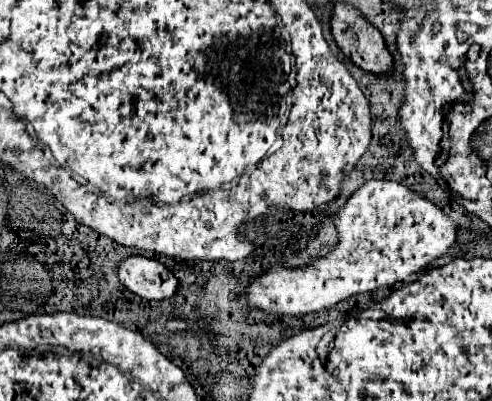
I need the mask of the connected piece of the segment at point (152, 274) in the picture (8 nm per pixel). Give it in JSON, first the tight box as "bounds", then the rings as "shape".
{"bounds":[117,255,177,301],"shape":[[[131,255],[123,259],[123,263],[119,263],[117,267],[117,279],[143,299],[159,301],[171,297],[177,289],[175,275],[157,259],[143,255]]]}

